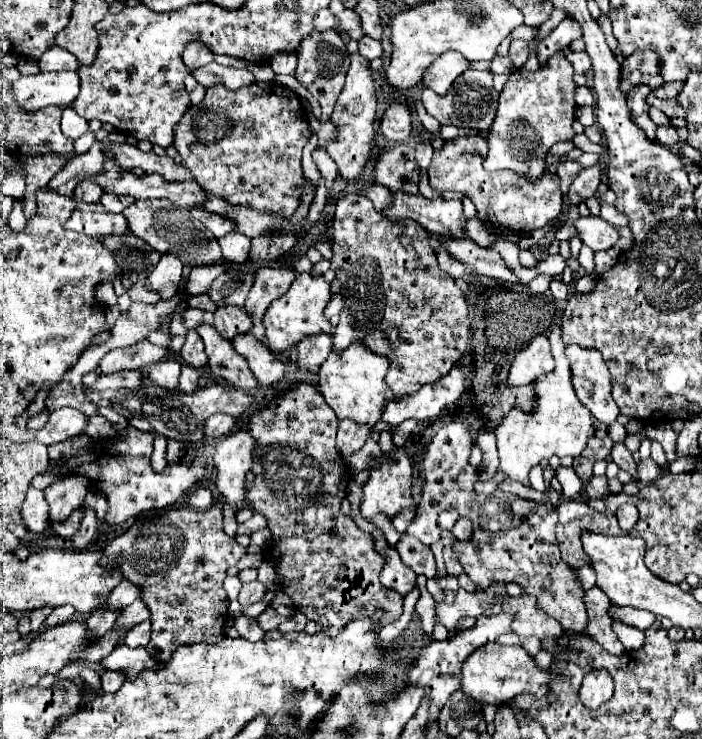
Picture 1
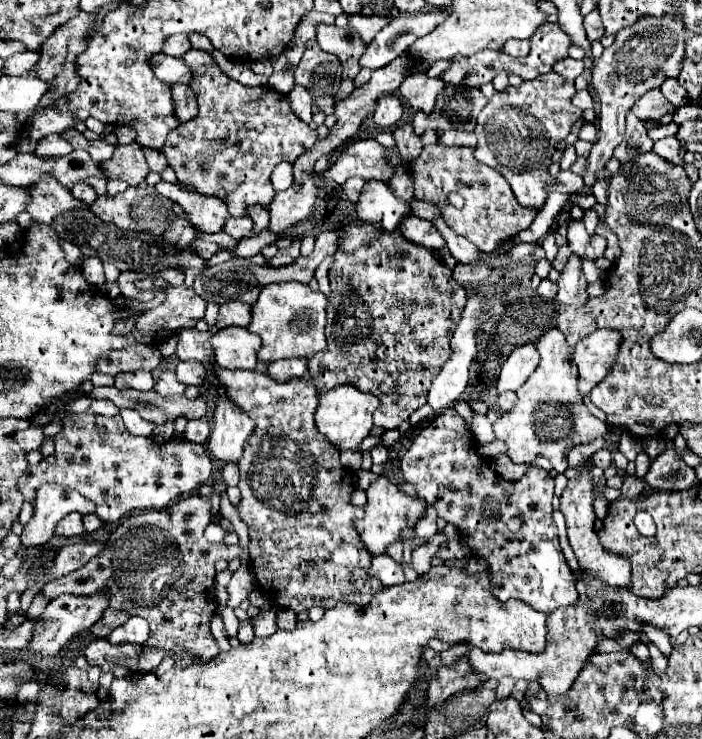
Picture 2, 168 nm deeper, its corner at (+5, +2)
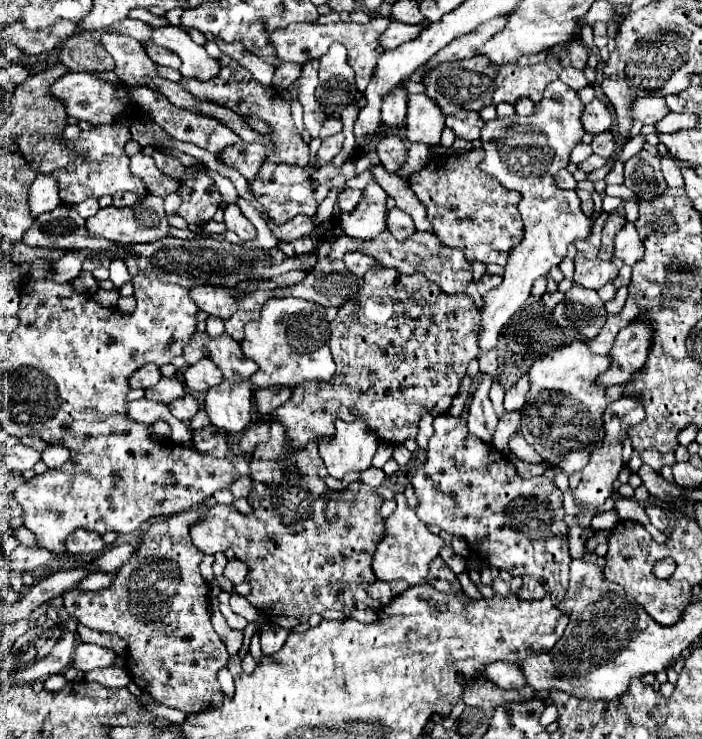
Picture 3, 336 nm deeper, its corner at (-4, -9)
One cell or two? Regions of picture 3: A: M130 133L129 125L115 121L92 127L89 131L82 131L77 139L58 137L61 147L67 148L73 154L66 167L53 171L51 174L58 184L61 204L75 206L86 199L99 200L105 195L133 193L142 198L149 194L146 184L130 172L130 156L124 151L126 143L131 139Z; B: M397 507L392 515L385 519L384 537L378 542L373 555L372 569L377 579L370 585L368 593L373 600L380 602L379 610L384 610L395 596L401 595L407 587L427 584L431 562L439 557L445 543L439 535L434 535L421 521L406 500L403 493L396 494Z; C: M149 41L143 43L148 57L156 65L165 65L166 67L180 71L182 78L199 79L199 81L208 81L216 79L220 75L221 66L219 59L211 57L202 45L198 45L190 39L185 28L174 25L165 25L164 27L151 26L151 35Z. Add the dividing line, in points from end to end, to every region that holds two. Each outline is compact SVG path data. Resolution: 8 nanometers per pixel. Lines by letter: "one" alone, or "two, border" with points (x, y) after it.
A: one
B: two, border (377, 580), (404, 580), (411, 585)
C: two, border (150, 40), (167, 46), (179, 57), (181, 62), (178, 69)

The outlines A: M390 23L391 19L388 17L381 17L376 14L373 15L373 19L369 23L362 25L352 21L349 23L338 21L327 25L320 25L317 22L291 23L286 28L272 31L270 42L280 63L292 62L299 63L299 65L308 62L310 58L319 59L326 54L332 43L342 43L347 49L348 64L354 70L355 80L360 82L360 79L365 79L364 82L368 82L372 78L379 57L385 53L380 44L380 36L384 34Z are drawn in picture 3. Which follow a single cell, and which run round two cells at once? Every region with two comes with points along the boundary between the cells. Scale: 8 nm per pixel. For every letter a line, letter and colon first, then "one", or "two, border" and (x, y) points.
A: one

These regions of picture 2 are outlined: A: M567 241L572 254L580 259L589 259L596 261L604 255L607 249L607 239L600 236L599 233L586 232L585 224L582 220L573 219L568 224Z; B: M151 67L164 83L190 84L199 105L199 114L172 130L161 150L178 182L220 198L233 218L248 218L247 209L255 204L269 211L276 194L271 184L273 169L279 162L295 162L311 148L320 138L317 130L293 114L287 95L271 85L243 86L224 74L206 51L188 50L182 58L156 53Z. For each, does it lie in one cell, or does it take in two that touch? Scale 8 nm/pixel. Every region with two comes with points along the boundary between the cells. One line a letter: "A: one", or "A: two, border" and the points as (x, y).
A: one
B: two, border (182, 57), (193, 73), (190, 83)

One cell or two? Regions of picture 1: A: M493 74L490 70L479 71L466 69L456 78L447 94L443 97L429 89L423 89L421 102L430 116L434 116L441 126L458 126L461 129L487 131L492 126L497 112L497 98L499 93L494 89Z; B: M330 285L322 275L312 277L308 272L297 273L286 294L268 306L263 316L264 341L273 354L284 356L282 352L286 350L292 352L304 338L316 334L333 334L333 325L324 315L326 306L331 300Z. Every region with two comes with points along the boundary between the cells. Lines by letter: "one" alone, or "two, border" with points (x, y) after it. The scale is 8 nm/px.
A: one
B: one

